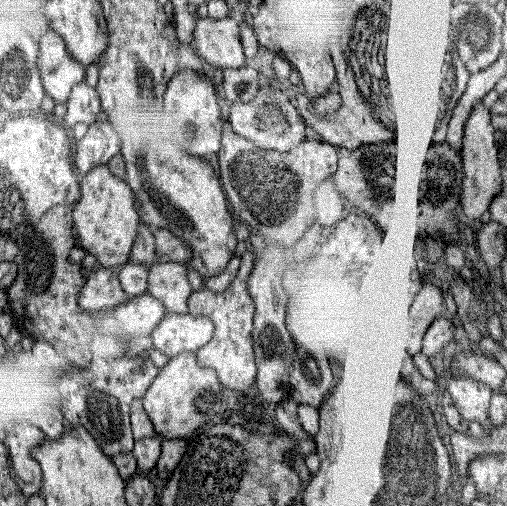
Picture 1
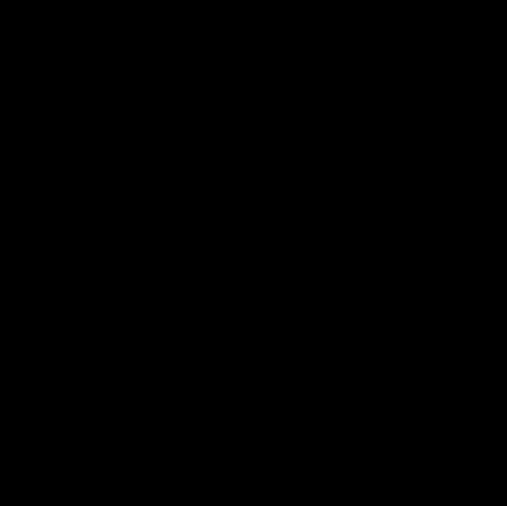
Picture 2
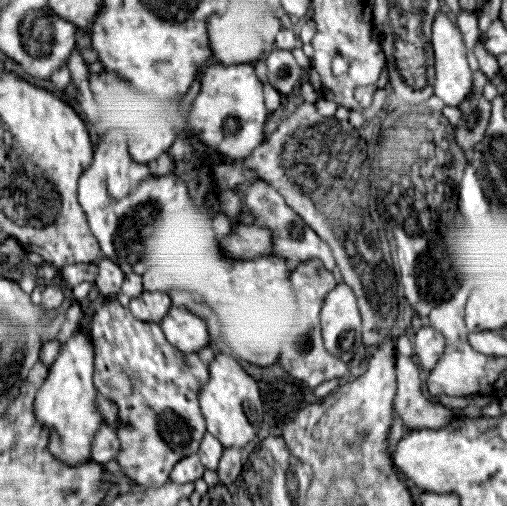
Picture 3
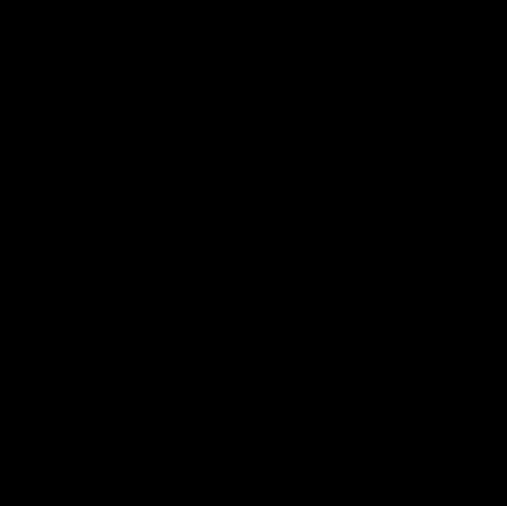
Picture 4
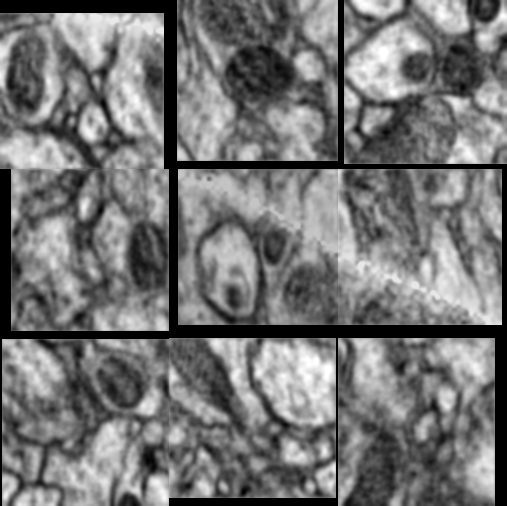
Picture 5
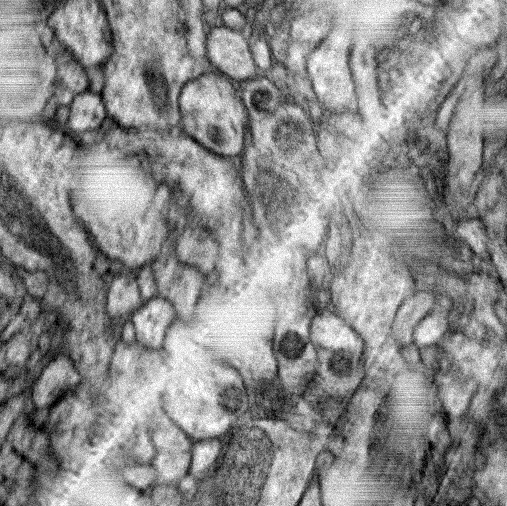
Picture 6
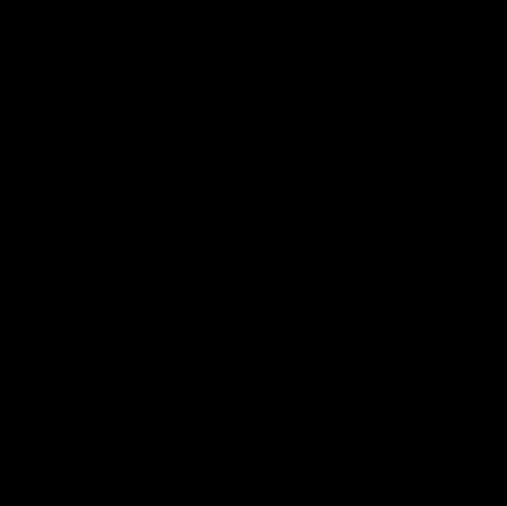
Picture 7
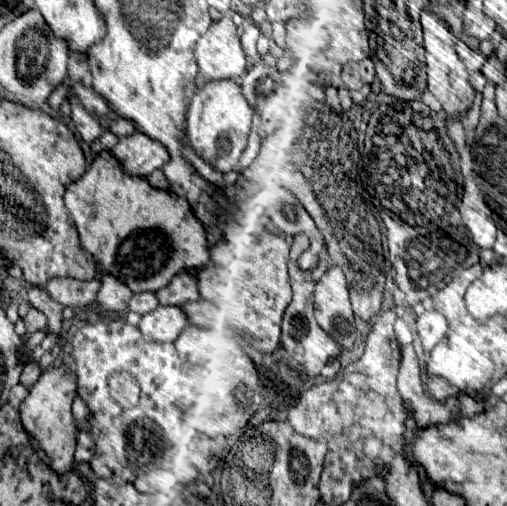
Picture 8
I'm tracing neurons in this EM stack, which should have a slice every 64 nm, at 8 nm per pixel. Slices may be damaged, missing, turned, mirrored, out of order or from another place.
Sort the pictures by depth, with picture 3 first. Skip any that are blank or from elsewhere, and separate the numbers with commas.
3, 8, 5, 6, 1

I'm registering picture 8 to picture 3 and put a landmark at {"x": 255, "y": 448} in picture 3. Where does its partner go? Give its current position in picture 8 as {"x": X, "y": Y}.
{"x": 249, "y": 435}

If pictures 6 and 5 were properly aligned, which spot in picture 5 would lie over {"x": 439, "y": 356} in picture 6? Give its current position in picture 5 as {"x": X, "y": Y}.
{"x": 427, "y": 356}

